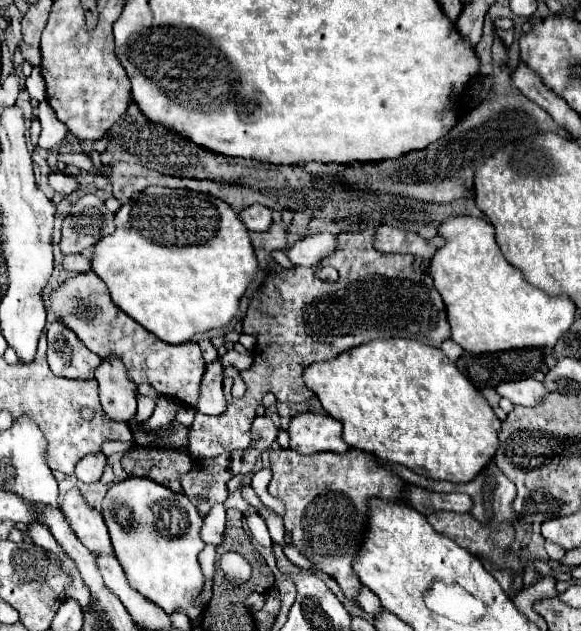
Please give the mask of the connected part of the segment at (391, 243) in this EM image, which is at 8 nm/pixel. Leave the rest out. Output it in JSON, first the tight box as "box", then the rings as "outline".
{"box":[373,225,437,259],"outline":[[[379,225],[373,241],[375,249],[379,253],[409,253],[413,257],[421,259],[431,259],[433,253],[437,251],[427,243],[427,239],[419,237],[417,233],[411,231],[401,231],[397,227],[389,225]]]}

